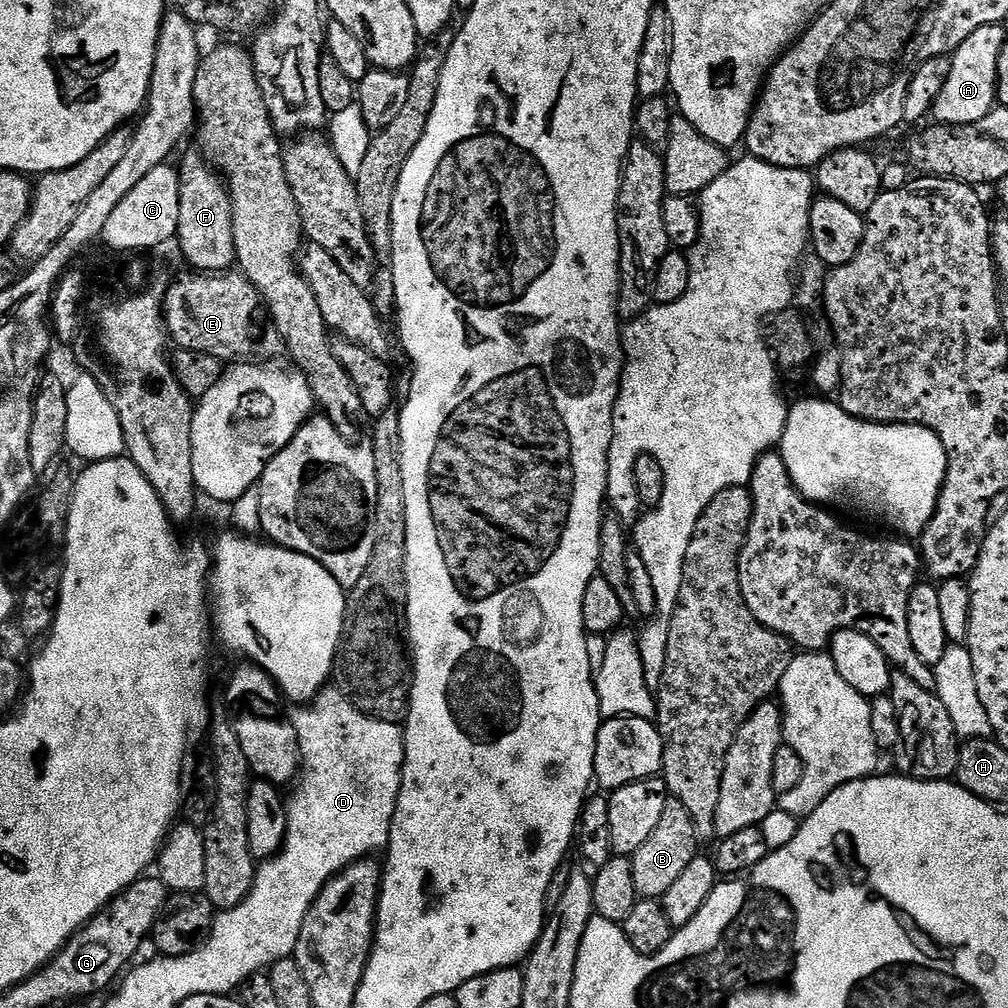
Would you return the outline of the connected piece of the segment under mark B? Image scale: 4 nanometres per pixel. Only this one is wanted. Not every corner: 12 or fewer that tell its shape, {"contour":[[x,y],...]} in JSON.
{"contour":[[669,798],[632,855],[637,897],[660,900],[698,854],[694,824]]}

